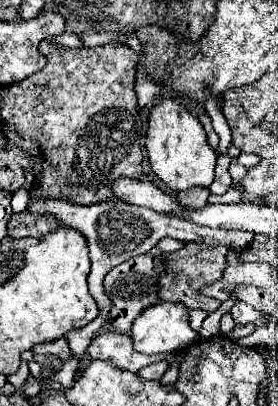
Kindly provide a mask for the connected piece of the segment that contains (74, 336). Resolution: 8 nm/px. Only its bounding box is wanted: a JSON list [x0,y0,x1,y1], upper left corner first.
[27,199,253,387]

